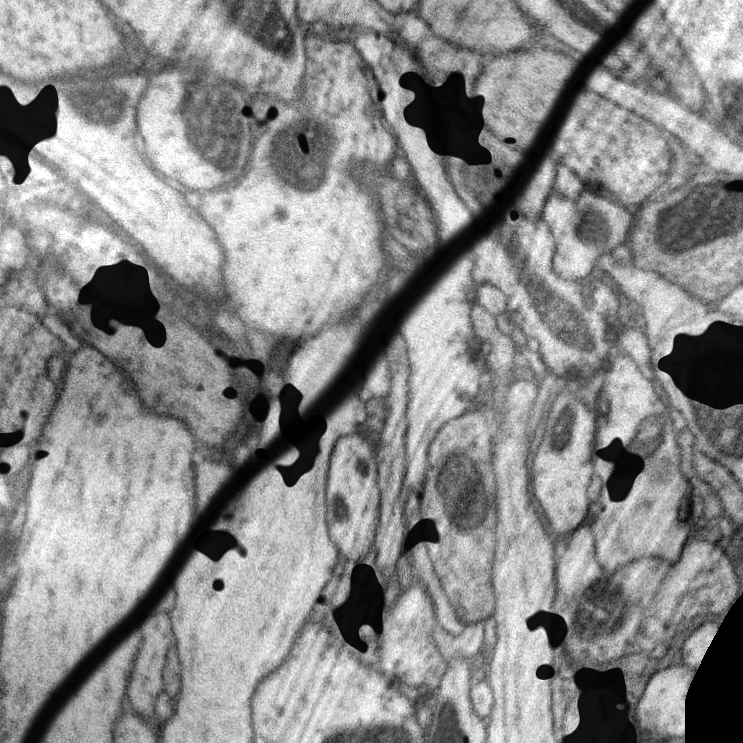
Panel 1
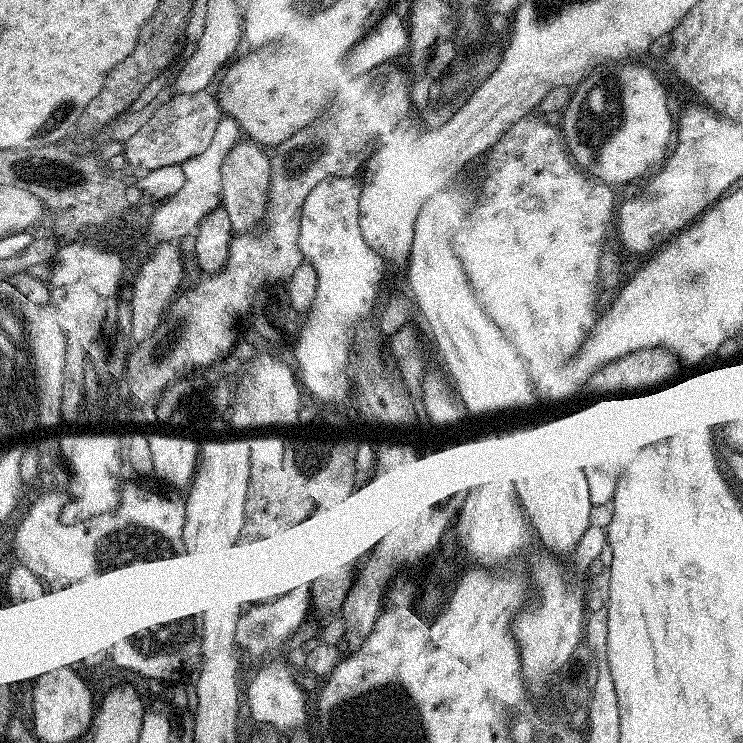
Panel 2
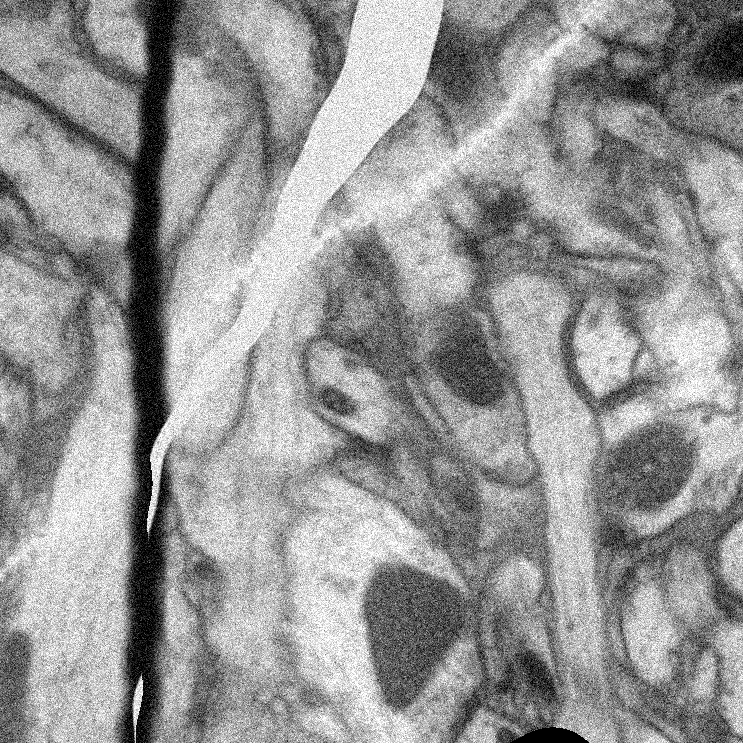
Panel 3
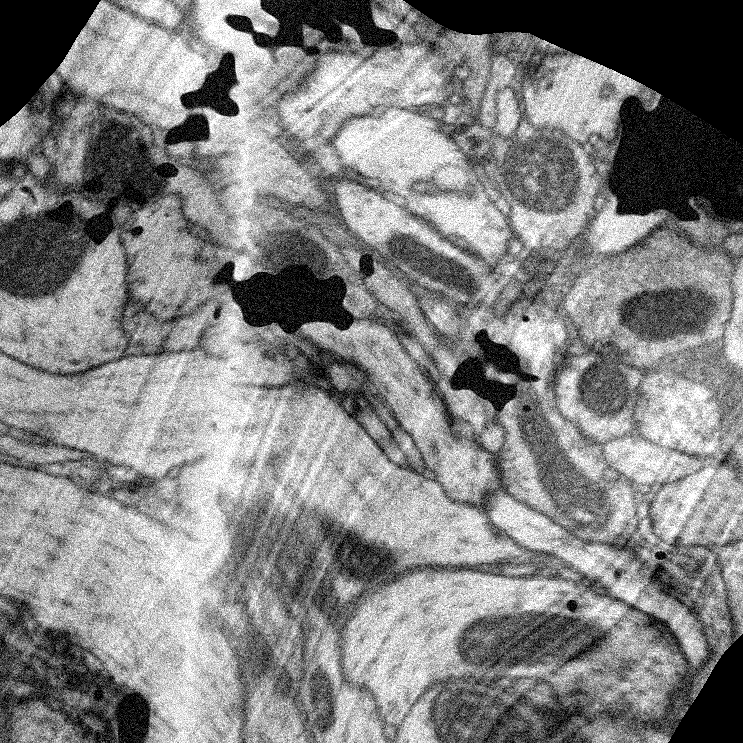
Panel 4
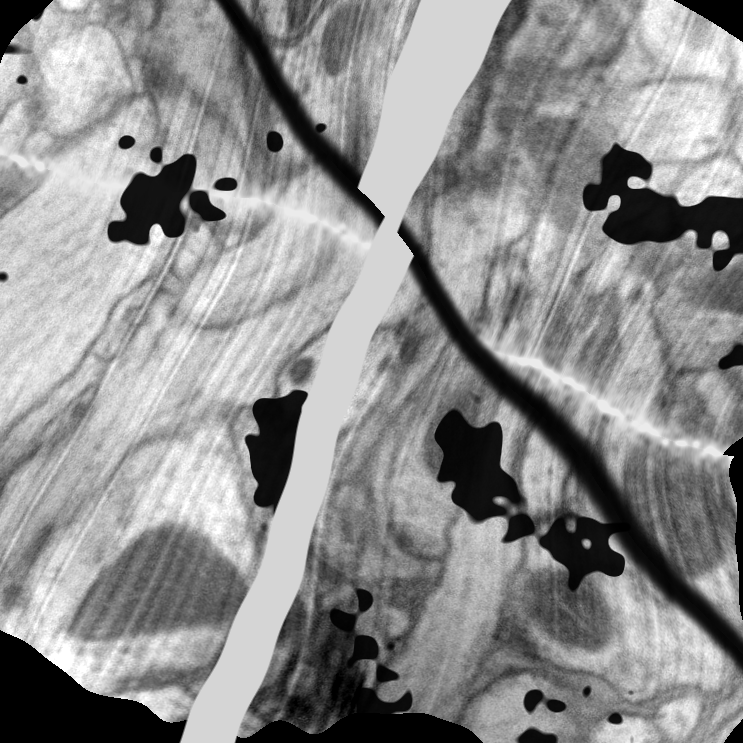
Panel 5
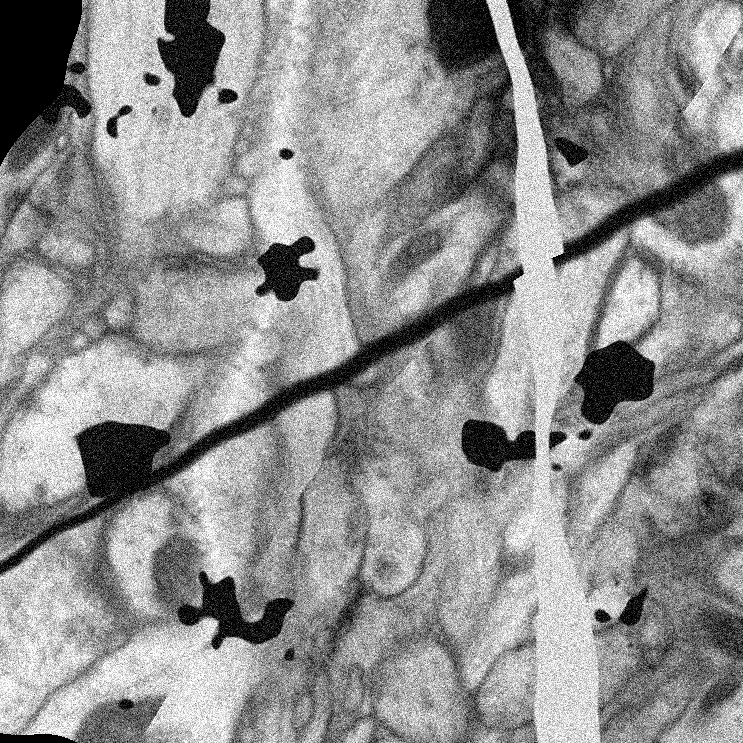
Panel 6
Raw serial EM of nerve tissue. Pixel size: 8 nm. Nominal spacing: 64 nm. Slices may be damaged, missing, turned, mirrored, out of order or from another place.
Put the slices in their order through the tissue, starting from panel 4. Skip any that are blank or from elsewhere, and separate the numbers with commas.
4, 1, 5, 3, 2, 6

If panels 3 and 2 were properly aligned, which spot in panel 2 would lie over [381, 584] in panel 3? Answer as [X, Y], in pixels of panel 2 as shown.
[407, 708]

